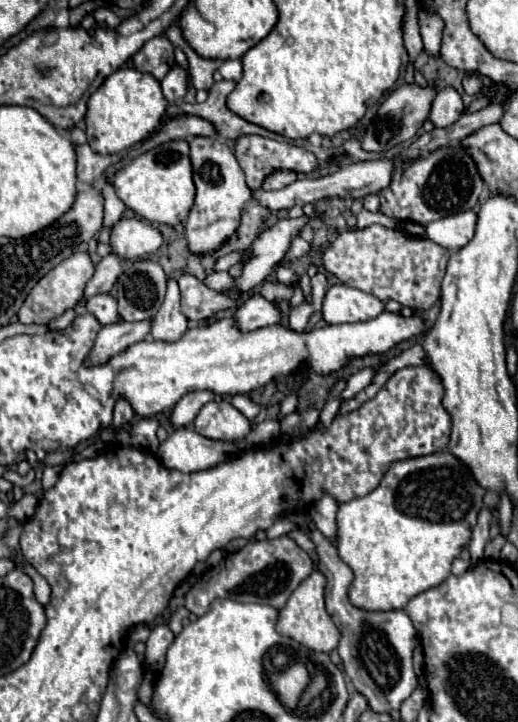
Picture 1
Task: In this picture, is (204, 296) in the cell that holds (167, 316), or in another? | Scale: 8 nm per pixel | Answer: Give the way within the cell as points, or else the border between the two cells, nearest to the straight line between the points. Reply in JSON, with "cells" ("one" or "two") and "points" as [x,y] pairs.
{"cells":"two","points":[[177,277],[177,282],[181,291],[181,310],[183,316],[186,316],[191,322]]}

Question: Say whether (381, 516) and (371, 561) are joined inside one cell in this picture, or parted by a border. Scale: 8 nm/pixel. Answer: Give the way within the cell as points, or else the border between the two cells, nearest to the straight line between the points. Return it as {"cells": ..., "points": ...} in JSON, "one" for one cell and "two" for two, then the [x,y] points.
{"cells":"one","points":[[393,537],[374,555]]}

